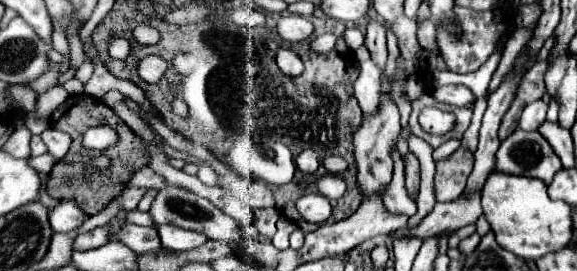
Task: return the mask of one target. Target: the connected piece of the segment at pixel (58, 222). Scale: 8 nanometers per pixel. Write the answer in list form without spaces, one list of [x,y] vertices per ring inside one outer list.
[[[59,200],[59,204],[49,212],[49,222],[53,232],[71,232],[79,228],[85,220],[85,212],[75,200]]]

